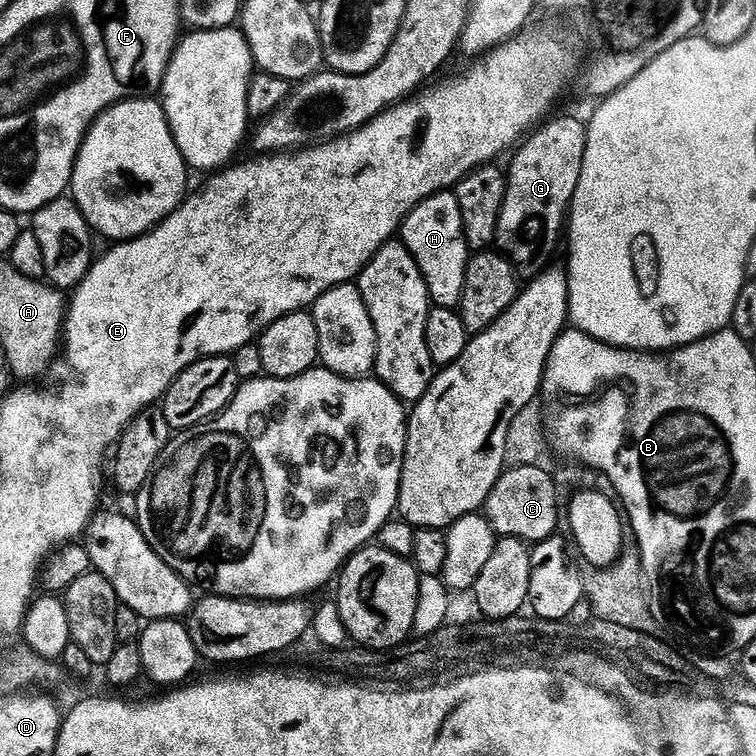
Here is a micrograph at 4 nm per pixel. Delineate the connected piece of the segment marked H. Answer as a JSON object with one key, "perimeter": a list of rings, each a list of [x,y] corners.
{"perimeter":[[[455,191],[436,192],[430,198],[423,200],[400,225],[398,236],[410,250],[410,254],[426,282],[429,301],[438,308],[456,308],[462,298],[462,286],[466,282],[466,266],[470,259],[470,249],[462,226],[462,206],[458,206]]]}

